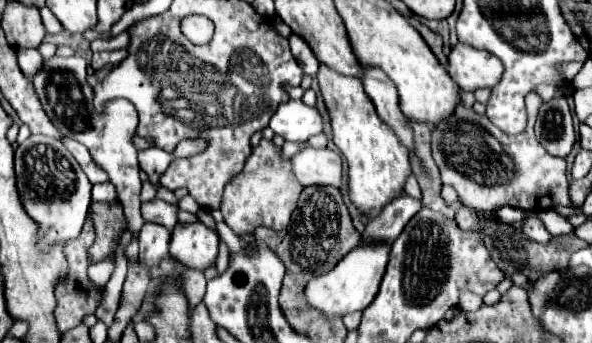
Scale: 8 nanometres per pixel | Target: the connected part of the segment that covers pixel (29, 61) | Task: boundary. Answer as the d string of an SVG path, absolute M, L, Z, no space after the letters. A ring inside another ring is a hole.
M21 49L17 53L17 57L19 57L19 67L27 77L31 77L33 71L37 71L37 67L41 67L41 63L43 63L39 49Z

